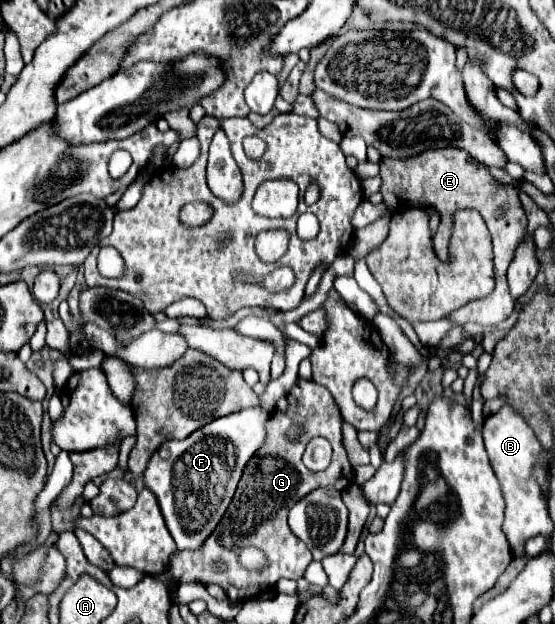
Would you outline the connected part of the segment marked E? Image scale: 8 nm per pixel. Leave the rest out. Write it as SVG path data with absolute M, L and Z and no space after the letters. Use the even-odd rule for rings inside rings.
M455 147L445 149L429 149L419 155L407 159L383 159L380 164L380 176L383 179L381 195L383 203L395 211L409 207L427 207L433 205L441 211L443 221L433 239L435 253L441 259L447 259L449 237L453 229L453 213L459 209L475 209L485 219L485 225L493 237L493 263L495 263L495 289L489 297L473 301L457 311L453 311L447 319L453 319L457 325L477 323L477 325L499 325L503 323L515 309L513 299L509 299L507 287L507 269L515 257L517 245L523 241L527 233L527 217L521 209L517 189L513 185L499 185L483 165L471 163L471 157L465 151L457 151Z

